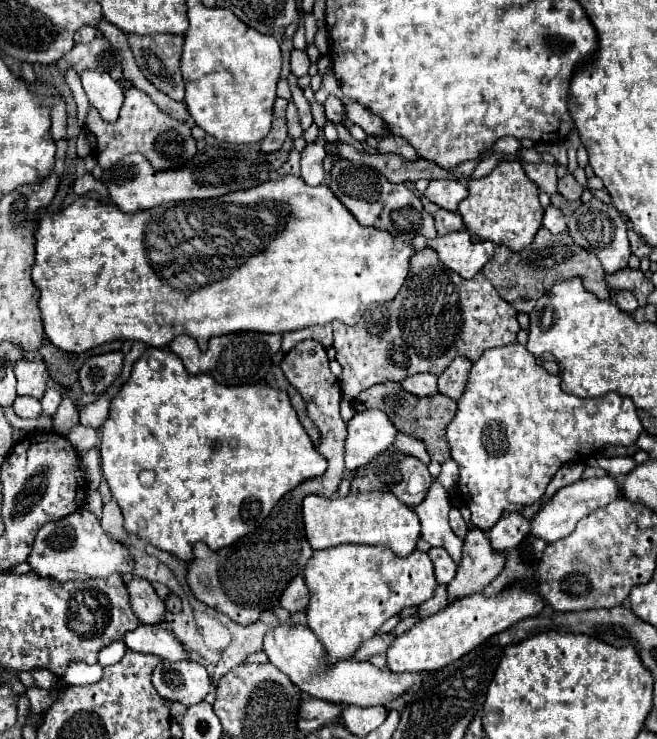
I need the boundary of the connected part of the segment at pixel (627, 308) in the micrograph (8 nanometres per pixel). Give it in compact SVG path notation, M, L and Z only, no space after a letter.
M624 290L622 294L618 292L618 296L616 296L616 304L618 304L618 308L620 308L622 312L628 312L628 314L632 314L632 312L638 308L638 302L636 302L634 294L630 294L628 290Z

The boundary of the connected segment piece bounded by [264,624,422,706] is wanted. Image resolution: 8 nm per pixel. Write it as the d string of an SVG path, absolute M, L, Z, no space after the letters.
M280 624L268 630L264 636L264 652L268 654L270 662L294 682L294 686L298 686L304 694L322 698L326 702L382 706L394 698L400 698L406 690L418 688L422 684L422 674L394 674L386 668L380 670L370 662L358 662L354 658L338 660L330 666L328 656L324 654L324 646L306 626Z

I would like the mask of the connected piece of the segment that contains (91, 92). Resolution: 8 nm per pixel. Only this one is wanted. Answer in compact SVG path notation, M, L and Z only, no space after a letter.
M84 70L80 74L80 80L88 94L90 104L96 106L100 116L106 122L116 122L124 100L122 86L102 70Z

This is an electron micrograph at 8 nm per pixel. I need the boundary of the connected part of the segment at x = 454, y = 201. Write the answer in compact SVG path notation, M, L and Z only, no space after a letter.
M432 180L424 196L440 208L456 212L458 204L468 196L468 188L458 180Z

